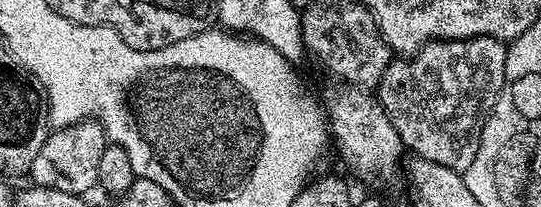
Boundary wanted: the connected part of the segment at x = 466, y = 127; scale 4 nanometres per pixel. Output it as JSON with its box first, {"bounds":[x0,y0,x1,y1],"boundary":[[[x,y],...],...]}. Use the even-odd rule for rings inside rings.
{"bounds":[378,37,508,174],"boundary":[[[471,37],[465,41],[429,41],[407,59],[389,60],[378,86],[378,96],[405,150],[464,174],[478,155],[484,124],[504,86],[507,58],[508,45],[497,37]]]}

